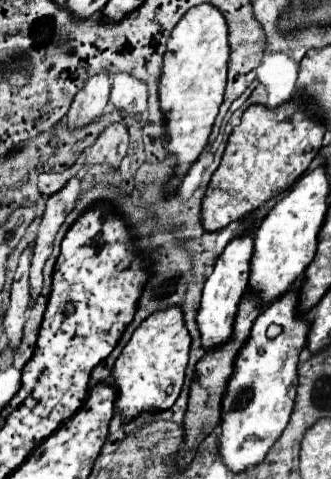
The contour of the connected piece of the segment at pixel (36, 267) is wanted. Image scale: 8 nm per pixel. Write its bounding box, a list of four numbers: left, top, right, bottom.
[30,176,80,298]

